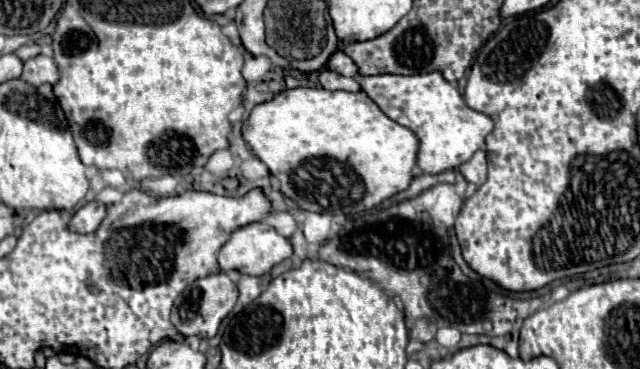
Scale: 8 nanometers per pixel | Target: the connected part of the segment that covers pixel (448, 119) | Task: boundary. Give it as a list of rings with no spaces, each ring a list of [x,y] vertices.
[[[354,69],[352,77],[360,83],[362,91],[396,123],[408,127],[420,141],[418,167],[422,173],[442,173],[458,169],[478,149],[484,147],[486,135],[494,129],[490,117],[470,109],[456,87],[452,87],[438,71],[420,75],[374,75],[362,77]]]

